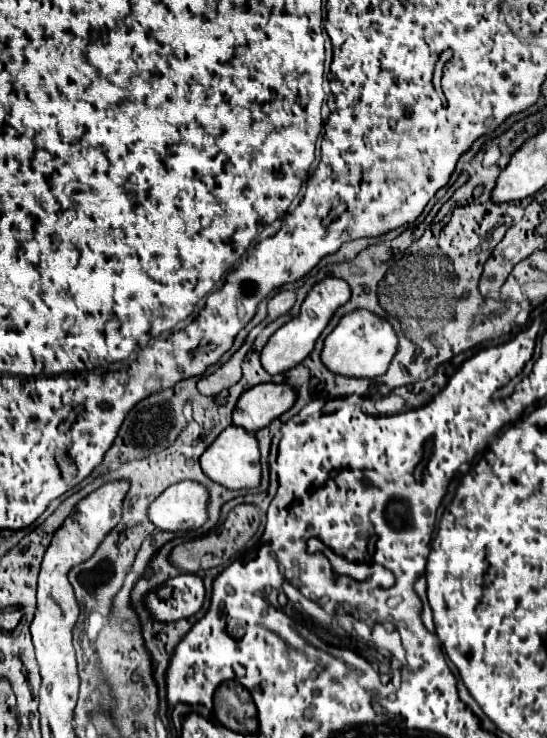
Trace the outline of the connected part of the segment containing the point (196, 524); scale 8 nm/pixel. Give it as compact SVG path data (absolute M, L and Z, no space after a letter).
M182 480L150 504L148 516L160 530L196 530L208 520L208 490L196 480Z

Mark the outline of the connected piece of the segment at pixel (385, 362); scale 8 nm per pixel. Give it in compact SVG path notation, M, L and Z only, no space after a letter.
M358 308L348 312L332 330L332 334L324 340L322 362L334 374L354 378L374 378L382 376L388 370L396 350L398 350L398 334L392 328L392 324L388 320L382 320L370 310Z

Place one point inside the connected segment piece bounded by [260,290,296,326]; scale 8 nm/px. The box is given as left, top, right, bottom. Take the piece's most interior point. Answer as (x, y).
(280, 303)

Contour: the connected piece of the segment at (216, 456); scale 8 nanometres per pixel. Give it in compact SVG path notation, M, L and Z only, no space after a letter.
M228 426L212 444L210 448L202 454L200 458L202 470L218 484L226 488L256 488L262 480L262 466L260 466L260 450L258 450L258 440L256 434L244 432L244 428L238 426Z

